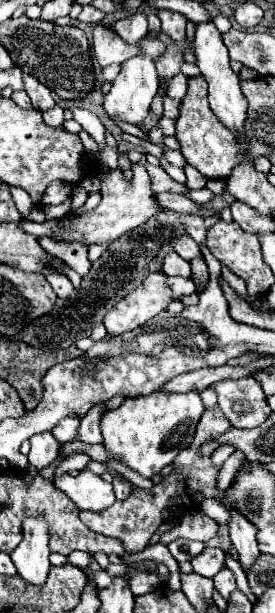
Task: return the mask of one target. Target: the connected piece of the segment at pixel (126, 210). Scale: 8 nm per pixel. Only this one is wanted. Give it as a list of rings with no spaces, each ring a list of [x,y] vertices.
[[[142,154],[139,163],[133,165],[133,181],[125,181],[123,173],[119,169],[107,171],[105,177],[101,177],[101,203],[95,209],[83,211],[79,215],[63,215],[59,221],[59,233],[53,237],[55,241],[71,243],[81,241],[85,245],[93,243],[111,243],[113,239],[121,237],[123,233],[143,225],[149,217],[161,213],[157,207],[155,195],[149,189],[149,175],[144,165],[147,163],[146,154]]]

